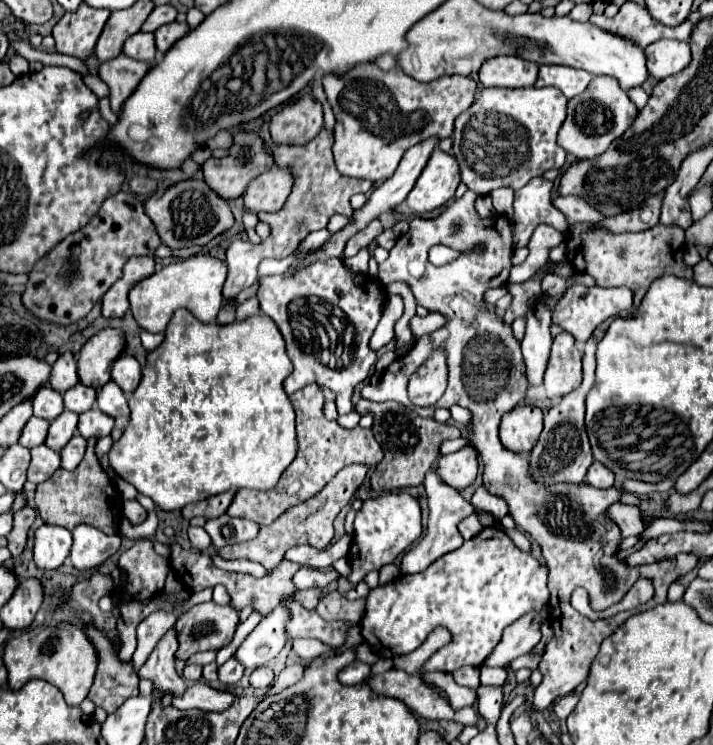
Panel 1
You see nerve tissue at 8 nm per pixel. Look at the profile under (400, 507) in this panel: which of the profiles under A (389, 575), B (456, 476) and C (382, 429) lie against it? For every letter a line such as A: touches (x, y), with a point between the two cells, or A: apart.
A: touches (385, 565)
B: apart
C: touches (384, 492)

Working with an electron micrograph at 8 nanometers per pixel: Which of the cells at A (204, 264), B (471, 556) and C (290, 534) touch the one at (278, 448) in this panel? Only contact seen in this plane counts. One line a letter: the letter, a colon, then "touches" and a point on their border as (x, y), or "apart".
A: touches (191, 314)
B: apart
C: apart

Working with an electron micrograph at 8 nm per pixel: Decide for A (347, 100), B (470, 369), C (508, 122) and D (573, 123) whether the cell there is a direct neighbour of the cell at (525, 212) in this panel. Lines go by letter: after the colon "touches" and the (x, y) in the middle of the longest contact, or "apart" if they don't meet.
A: apart
B: touches (512, 235)
C: touches (528, 182)
D: apart

